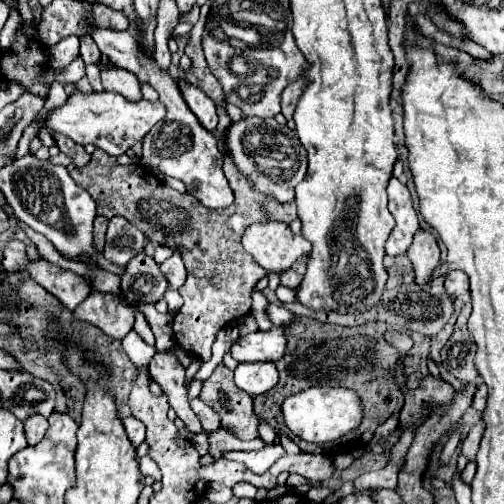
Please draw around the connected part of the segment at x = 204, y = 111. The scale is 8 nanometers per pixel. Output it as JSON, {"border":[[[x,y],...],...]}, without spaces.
{"border":[[[184,80],[178,82],[180,86],[180,92],[188,104],[188,108],[194,112],[194,116],[200,120],[200,124],[208,130],[208,132],[214,132],[216,130],[216,124],[218,124],[218,114],[216,114],[216,106],[214,102],[204,96],[204,92]]]}

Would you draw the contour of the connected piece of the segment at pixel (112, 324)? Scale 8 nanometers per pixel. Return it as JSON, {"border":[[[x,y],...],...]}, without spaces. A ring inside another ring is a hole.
{"border":[[[92,292],[76,310],[74,316],[94,324],[110,338],[122,340],[134,326],[134,310],[122,304],[112,292]]]}

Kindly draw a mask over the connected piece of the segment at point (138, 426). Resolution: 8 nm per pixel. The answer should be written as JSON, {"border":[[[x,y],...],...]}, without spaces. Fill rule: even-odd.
{"border":[[[132,416],[124,418],[122,422],[124,422],[124,428],[126,428],[126,434],[128,434],[130,442],[134,444],[134,447],[140,446],[140,444],[144,442],[144,434],[146,434],[146,426],[144,426],[144,424],[140,422],[140,420],[132,418]]]}

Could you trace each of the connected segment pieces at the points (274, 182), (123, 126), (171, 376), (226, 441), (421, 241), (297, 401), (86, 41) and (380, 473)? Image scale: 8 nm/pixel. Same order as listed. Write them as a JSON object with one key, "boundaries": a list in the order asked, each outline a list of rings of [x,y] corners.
{"boundaries":[[[[244,118],[234,122],[226,134],[228,156],[244,176],[254,182],[254,188],[274,196],[278,202],[292,202],[294,188],[306,176],[306,150],[294,130],[280,126],[274,118]]],[[[78,92],[72,94],[62,108],[52,110],[44,126],[48,130],[72,138],[78,144],[84,146],[94,144],[112,156],[120,156],[136,142],[140,142],[150,132],[150,128],[164,118],[164,114],[166,110],[160,100],[148,102],[142,98],[138,102],[128,102],[122,94],[116,92],[92,92],[92,94]]],[[[172,350],[166,352],[156,352],[150,360],[150,376],[152,380],[156,380],[160,384],[160,388],[164,392],[168,392],[168,402],[174,408],[174,412],[178,414],[178,418],[186,424],[186,428],[194,434],[202,432],[200,420],[196,418],[196,414],[192,412],[192,408],[188,406],[188,398],[186,398],[186,388],[184,388],[184,368],[180,366],[180,362],[176,360]]],[[[224,428],[220,432],[208,434],[208,438],[210,438],[210,456],[214,456],[214,460],[222,458],[222,452],[260,450],[266,445],[260,437],[244,441]]],[[[420,230],[414,236],[408,256],[410,256],[414,272],[416,272],[416,282],[424,284],[428,280],[428,276],[432,274],[432,270],[440,264],[440,248],[436,244],[434,234]]],[[[329,386],[312,387],[282,402],[282,418],[286,428],[300,440],[326,444],[357,428],[363,418],[363,409],[360,399],[353,390]]],[[[80,36],[80,56],[84,64],[96,64],[100,60],[100,50],[90,36]]],[[[406,428],[402,438],[400,438],[400,442],[392,448],[390,462],[386,464],[386,468],[376,470],[376,472],[364,472],[362,476],[358,476],[354,480],[354,491],[361,492],[362,488],[368,488],[368,486],[372,486],[372,488],[380,486],[380,488],[392,488],[394,490],[396,488],[398,472],[402,470],[404,456],[406,456],[412,440],[414,440],[414,428]]]]}

